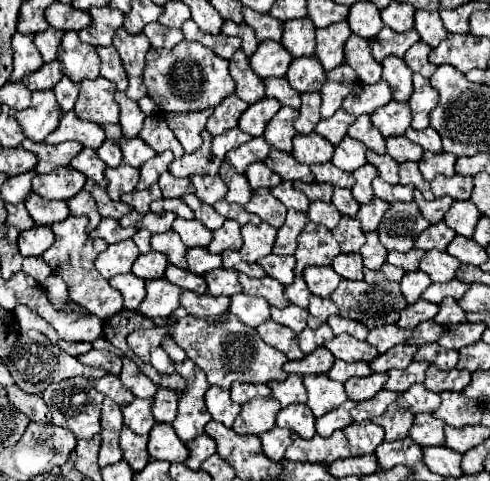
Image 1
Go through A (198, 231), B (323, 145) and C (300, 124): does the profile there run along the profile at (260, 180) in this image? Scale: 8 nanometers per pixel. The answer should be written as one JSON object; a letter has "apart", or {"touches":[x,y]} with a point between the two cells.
{"A":"apart","B":"apart","C":"apart"}

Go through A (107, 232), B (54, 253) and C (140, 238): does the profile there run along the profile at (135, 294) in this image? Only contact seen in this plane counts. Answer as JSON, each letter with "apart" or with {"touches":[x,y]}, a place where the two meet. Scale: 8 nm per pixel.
{"A":"apart","B":{"touches":[117,291]},"C":"apart"}

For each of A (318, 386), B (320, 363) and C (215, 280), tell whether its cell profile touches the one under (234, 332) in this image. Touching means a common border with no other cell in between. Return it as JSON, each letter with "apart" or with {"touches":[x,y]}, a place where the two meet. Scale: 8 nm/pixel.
{"A":"apart","B":{"touches":[283,368]},"C":"apart"}

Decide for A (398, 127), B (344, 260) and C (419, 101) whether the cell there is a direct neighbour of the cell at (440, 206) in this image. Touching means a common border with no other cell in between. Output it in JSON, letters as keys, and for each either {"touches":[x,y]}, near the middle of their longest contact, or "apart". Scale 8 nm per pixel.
{"A":"apart","B":"apart","C":"apart"}

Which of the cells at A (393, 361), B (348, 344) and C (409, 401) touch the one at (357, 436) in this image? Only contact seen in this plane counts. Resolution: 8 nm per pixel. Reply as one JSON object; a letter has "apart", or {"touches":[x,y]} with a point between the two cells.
{"A":"apart","B":"apart","C":"apart"}

